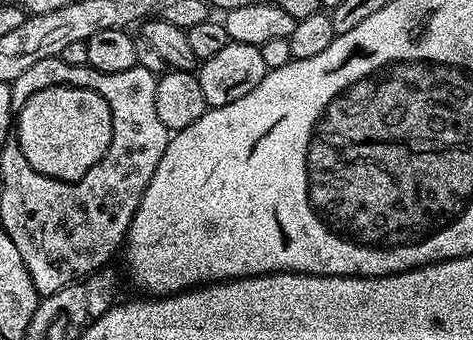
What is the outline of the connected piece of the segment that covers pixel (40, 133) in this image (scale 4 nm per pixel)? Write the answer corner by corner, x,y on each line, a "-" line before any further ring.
49,86
36,92
24,104
24,108
16,111
16,137
24,152
24,160
49,178
61,182
79,182
88,171
108,152
108,144
112,144
112,112
104,100
96,92
83,86

